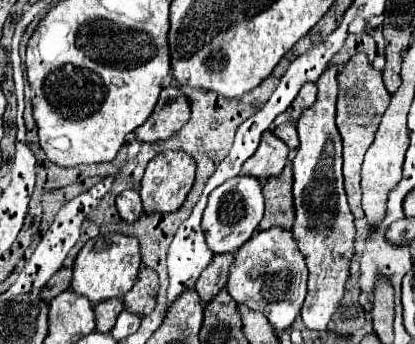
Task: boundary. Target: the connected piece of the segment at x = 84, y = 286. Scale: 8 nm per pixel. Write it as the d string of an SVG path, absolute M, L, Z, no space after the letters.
M119 233L93 237L83 245L83 249L75 257L73 281L69 291L87 297L91 303L123 297L133 287L139 267L141 267L141 255L139 255L137 239Z

